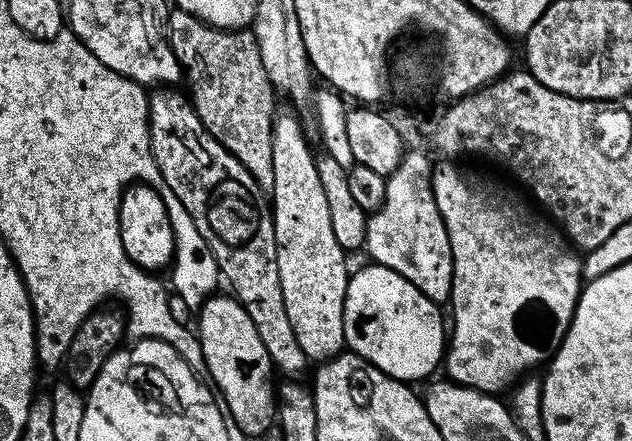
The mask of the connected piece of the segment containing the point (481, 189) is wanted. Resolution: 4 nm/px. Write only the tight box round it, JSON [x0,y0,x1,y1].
[431,164,575,395]

